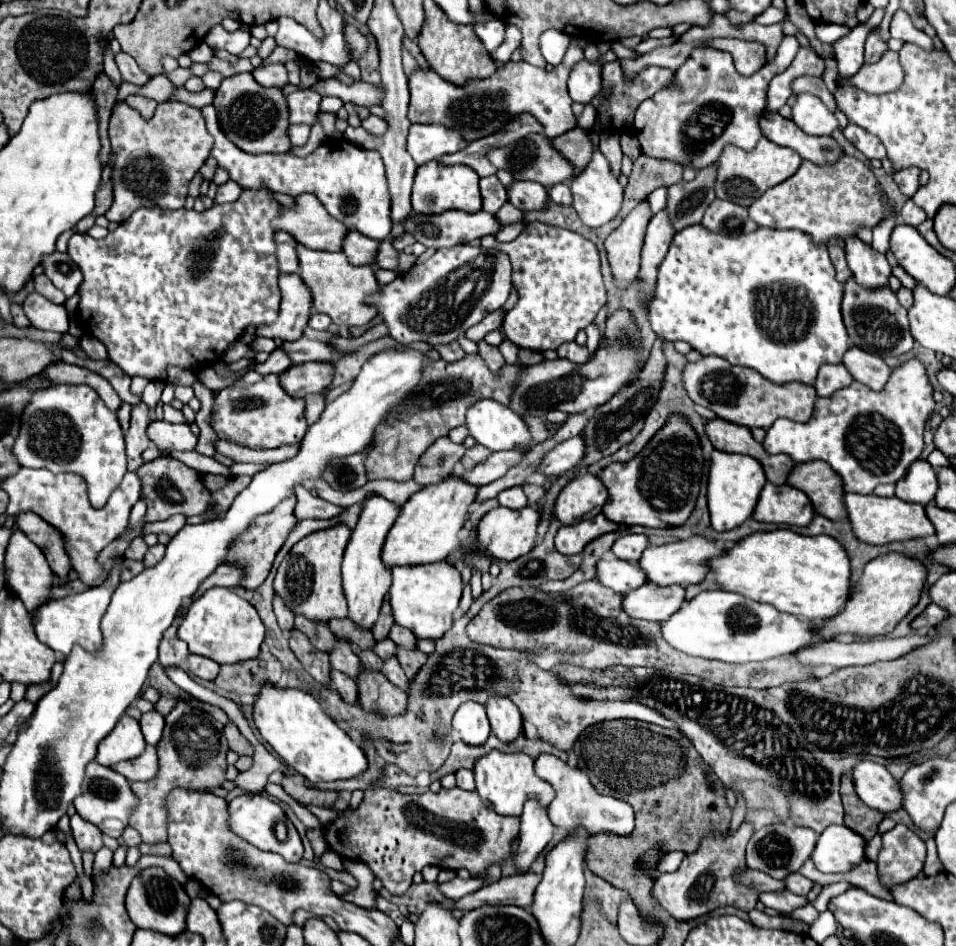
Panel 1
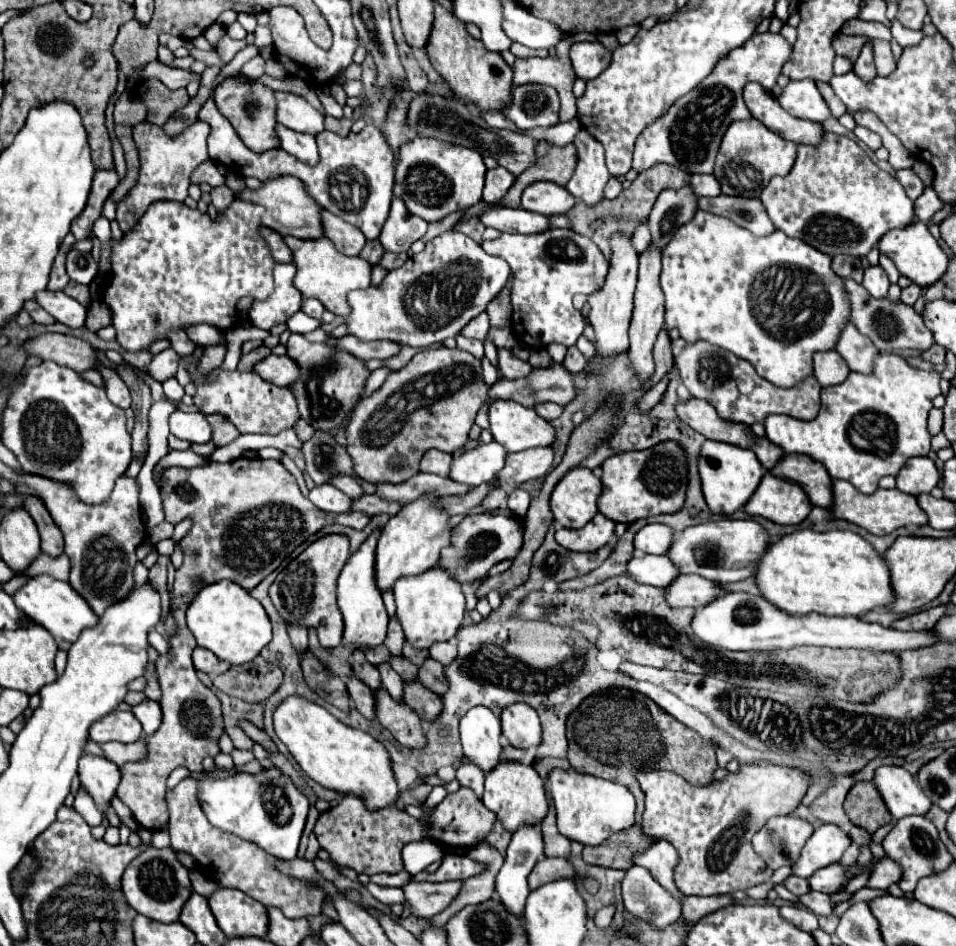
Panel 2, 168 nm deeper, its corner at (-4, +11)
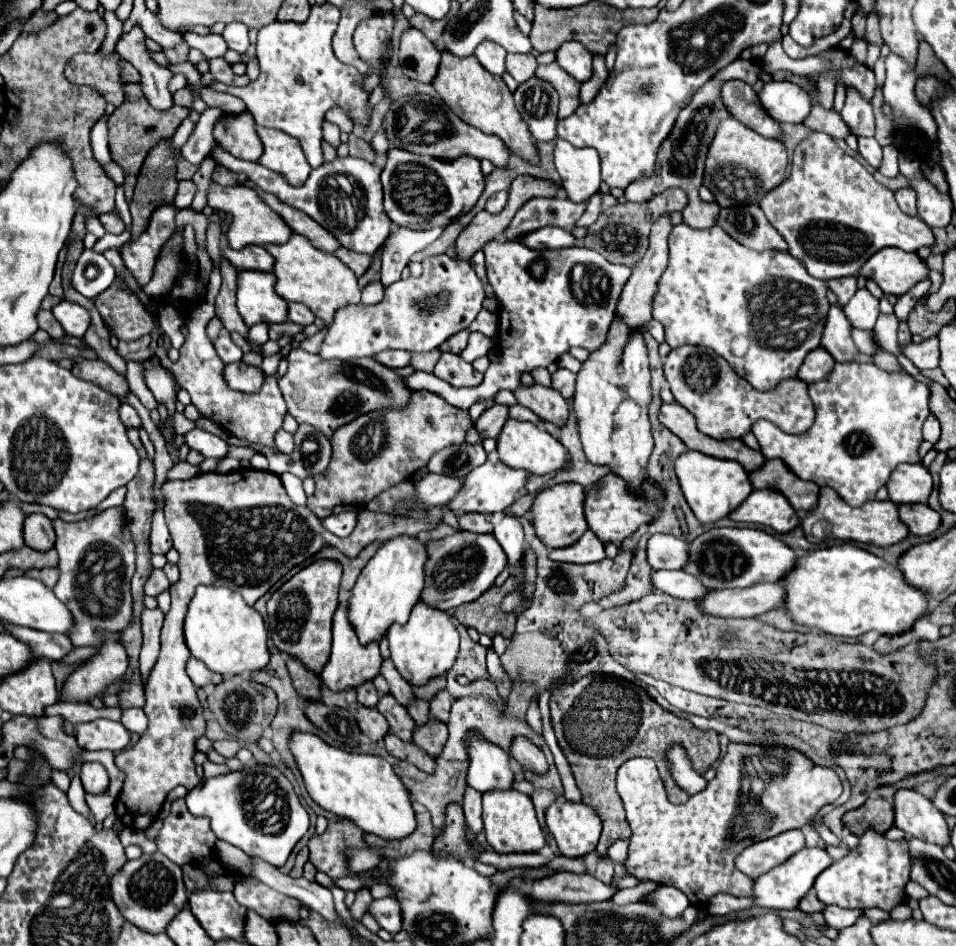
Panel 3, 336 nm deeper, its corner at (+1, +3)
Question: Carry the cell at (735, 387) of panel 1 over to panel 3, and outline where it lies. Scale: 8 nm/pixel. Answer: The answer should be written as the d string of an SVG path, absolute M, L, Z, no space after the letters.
M683 345L679 349L671 349L665 357L663 371L675 401L697 419L697 429L713 439L741 439L759 419L767 419L787 433L805 433L815 419L807 383L787 379L779 381L771 391L757 391L741 379L723 357L715 355L707 347Z

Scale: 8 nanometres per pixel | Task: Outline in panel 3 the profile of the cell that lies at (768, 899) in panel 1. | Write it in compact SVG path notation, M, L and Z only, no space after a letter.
M829 905L829 907L825 907L823 915L825 915L829 927L845 929L847 925L855 925L855 921L859 917L863 917L863 909L839 909L835 905Z

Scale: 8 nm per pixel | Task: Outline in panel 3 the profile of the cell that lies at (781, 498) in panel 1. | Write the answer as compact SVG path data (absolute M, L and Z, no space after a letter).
M753 491L739 509L729 513L731 521L737 523L755 523L775 529L777 533L789 533L799 525L795 509L785 497L779 497L777 491Z

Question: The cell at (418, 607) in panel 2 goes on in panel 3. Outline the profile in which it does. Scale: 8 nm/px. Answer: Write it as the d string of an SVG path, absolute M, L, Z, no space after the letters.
M417 603L411 611L411 617L405 625L391 625L387 631L389 649L391 649L391 661L403 673L405 681L411 685L425 685L427 681L445 675L459 653L459 633L451 623L449 613L441 613L425 603Z

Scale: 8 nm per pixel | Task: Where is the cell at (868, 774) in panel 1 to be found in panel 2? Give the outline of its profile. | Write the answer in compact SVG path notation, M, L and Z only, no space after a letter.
M880 765L874 771L872 781L894 819L902 819L906 815L924 815L932 805L918 787L916 779L904 767Z

